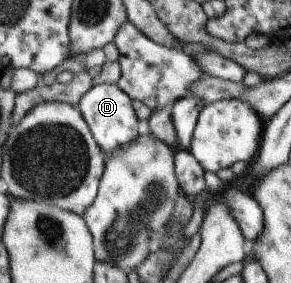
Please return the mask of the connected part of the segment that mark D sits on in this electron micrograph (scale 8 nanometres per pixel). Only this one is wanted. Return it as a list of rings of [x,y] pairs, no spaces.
[[[118,83],[94,85],[82,97],[78,106],[87,119],[96,141],[98,141],[107,156],[116,153],[116,151],[120,150],[120,147],[124,147],[124,145],[138,139],[140,118],[139,115],[136,115],[135,100]]]

